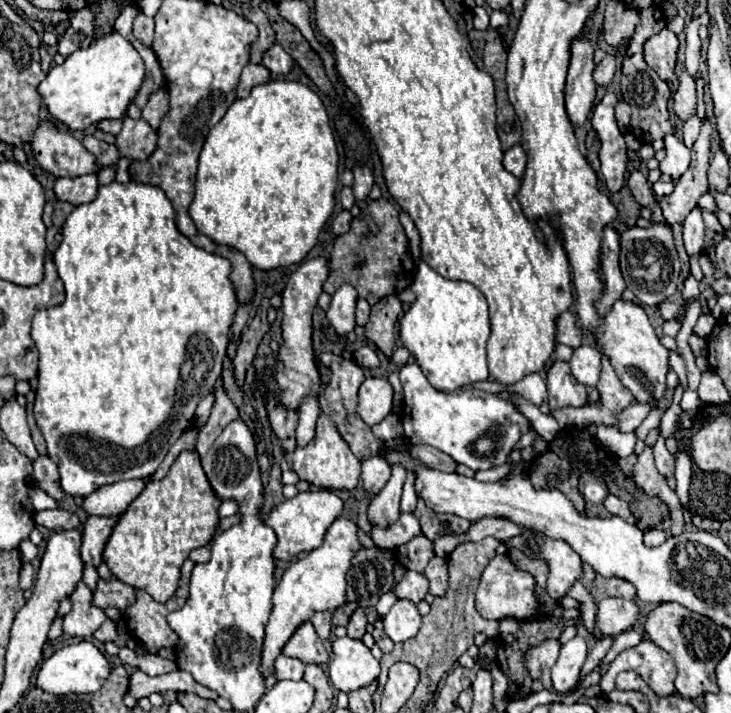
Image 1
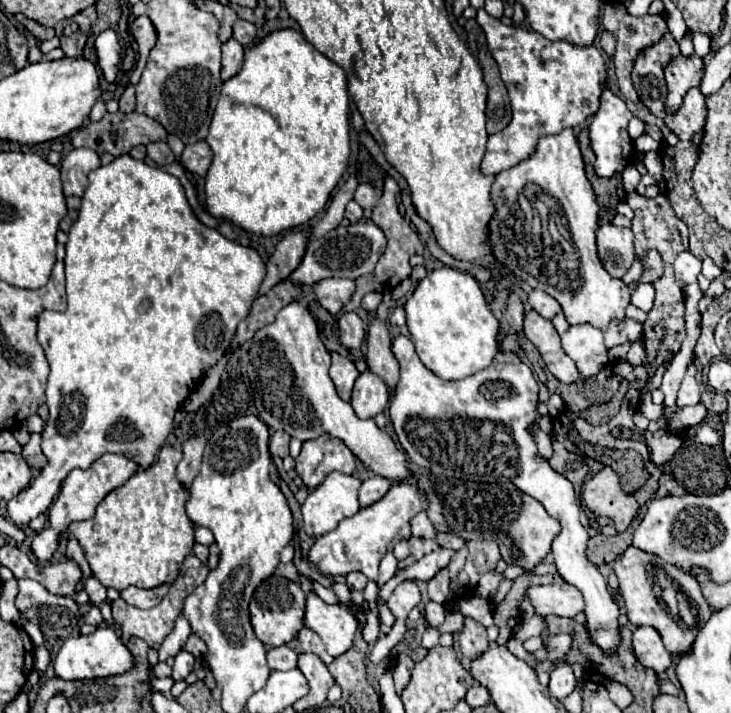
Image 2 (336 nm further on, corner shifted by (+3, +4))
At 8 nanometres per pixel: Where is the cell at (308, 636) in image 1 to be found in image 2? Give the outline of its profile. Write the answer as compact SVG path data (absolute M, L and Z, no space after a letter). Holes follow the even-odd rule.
M269 577L265 579L257 591L253 593L249 611L251 611L251 623L255 629L255 635L259 641L263 641L267 647L279 647L291 643L299 631L305 627L305 593L299 583L293 583L283 577Z

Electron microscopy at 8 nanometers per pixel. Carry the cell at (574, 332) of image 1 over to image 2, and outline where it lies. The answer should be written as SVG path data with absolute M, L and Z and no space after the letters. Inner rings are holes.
M531 291L529 293L529 305L545 319L553 319L555 315L561 313L561 305L551 297L551 295L545 295L543 291Z

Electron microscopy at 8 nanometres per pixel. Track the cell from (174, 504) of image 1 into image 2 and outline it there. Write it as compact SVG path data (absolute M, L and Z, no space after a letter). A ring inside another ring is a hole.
M163 445L157 461L147 469L141 467L121 487L113 489L99 503L93 519L69 525L67 533L79 541L93 575L105 587L117 591L129 585L153 589L175 581L183 559L191 553L195 543L195 525L185 513L189 489L185 489L175 475L179 461L181 451Z

